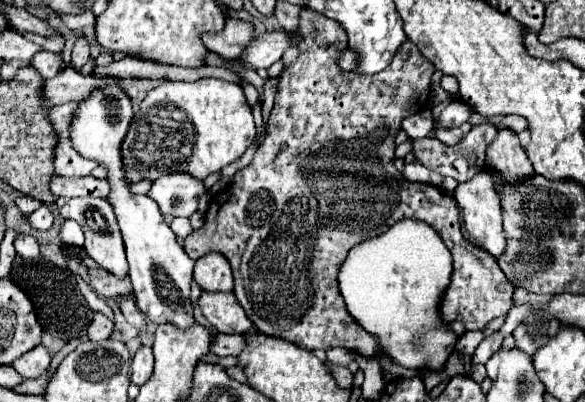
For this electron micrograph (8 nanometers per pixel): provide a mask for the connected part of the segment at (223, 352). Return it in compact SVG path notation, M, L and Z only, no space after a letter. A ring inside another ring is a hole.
M216 334L216 338L210 344L210 354L216 356L236 356L244 348L244 340L238 334Z

